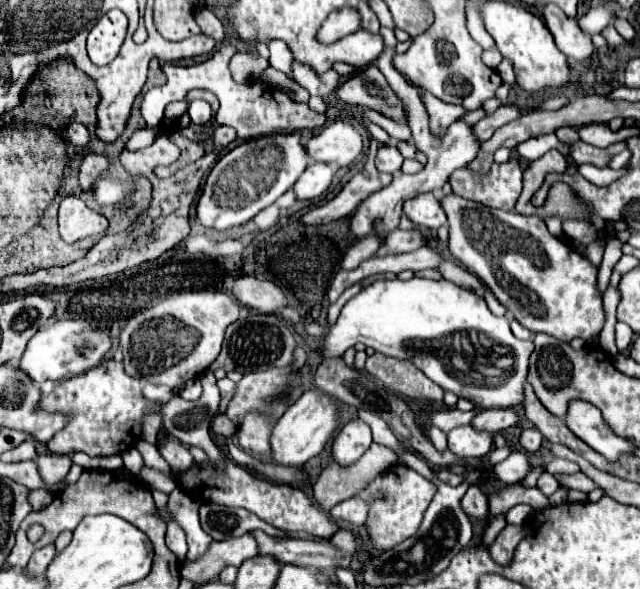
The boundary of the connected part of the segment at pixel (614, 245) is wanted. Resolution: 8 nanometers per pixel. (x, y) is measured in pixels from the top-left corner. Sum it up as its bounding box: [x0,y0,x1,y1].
[599,237,621,285]

